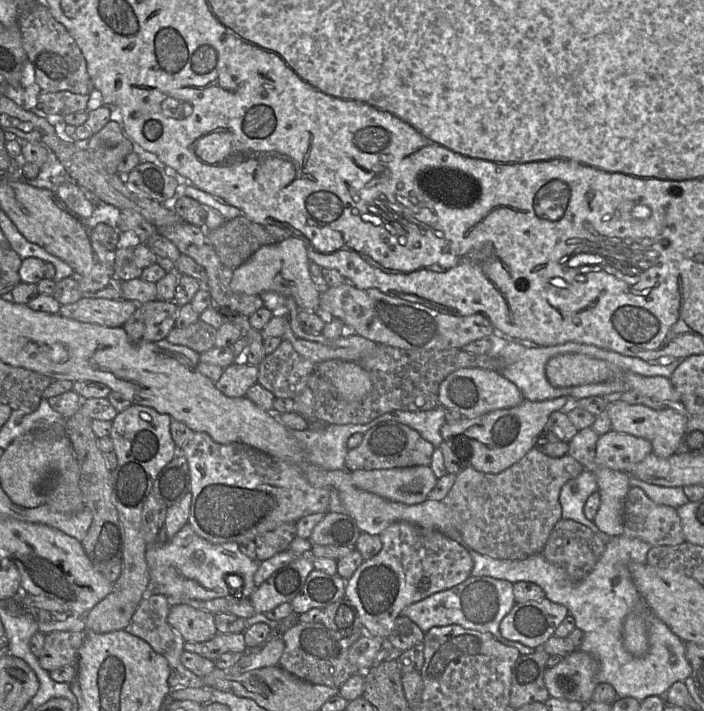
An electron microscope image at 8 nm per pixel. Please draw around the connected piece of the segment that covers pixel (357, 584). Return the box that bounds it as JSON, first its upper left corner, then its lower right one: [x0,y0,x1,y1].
[345,521,473,639]

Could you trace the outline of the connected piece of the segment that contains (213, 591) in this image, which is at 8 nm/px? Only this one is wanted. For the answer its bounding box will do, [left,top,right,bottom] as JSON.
[145,522,260,600]

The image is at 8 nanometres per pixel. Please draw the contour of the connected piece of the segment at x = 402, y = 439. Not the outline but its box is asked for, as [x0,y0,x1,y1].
[345,420,435,470]

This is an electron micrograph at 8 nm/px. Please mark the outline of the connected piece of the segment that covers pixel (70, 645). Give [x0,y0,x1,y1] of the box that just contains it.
[37,631,86,671]

